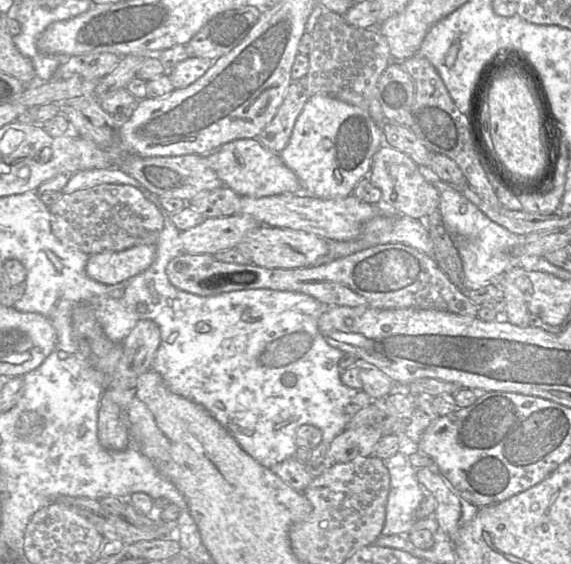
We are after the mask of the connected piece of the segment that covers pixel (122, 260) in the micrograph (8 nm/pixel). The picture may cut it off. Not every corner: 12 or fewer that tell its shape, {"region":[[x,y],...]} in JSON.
{"region":[[156,244],[89,256],[91,279],[115,285],[152,264]]}

